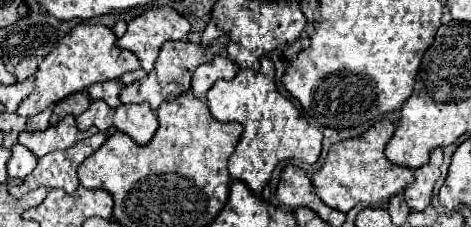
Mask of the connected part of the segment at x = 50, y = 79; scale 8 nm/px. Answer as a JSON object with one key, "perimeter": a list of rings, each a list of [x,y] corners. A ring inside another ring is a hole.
{"perimeter":[[[103,24],[75,26],[67,36],[61,38],[59,46],[51,50],[51,54],[47,54],[47,58],[43,58],[43,62],[39,64],[39,70],[35,74],[37,88],[29,98],[25,98],[25,102],[21,102],[17,114],[23,118],[35,116],[43,112],[47,106],[57,104],[59,100],[67,98],[69,94],[87,90],[95,82],[115,80],[125,72],[141,68],[135,54],[131,54],[129,50],[121,50],[115,42],[117,42],[117,36],[113,34],[111,28]]]}

